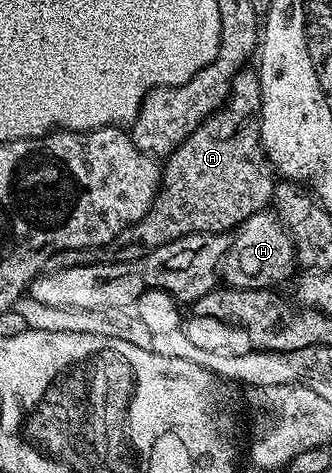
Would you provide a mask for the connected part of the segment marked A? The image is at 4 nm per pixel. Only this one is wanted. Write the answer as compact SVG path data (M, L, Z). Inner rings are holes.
M258 70L237 72L227 102L200 127L193 129L176 151L166 156L161 167L162 186L149 213L103 247L53 253L49 261L45 261L43 271L73 269L73 265L90 263L133 261L186 235L234 232L239 224L253 217L253 213L268 210L275 198L277 175L263 151L259 124L262 104Z

